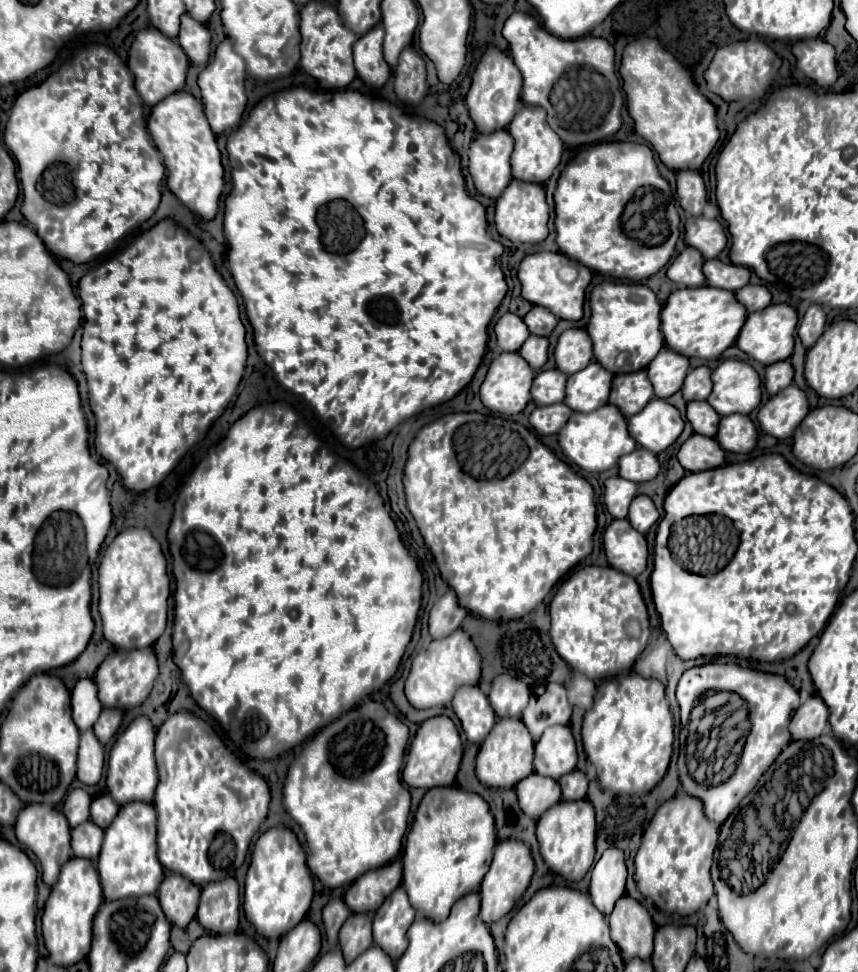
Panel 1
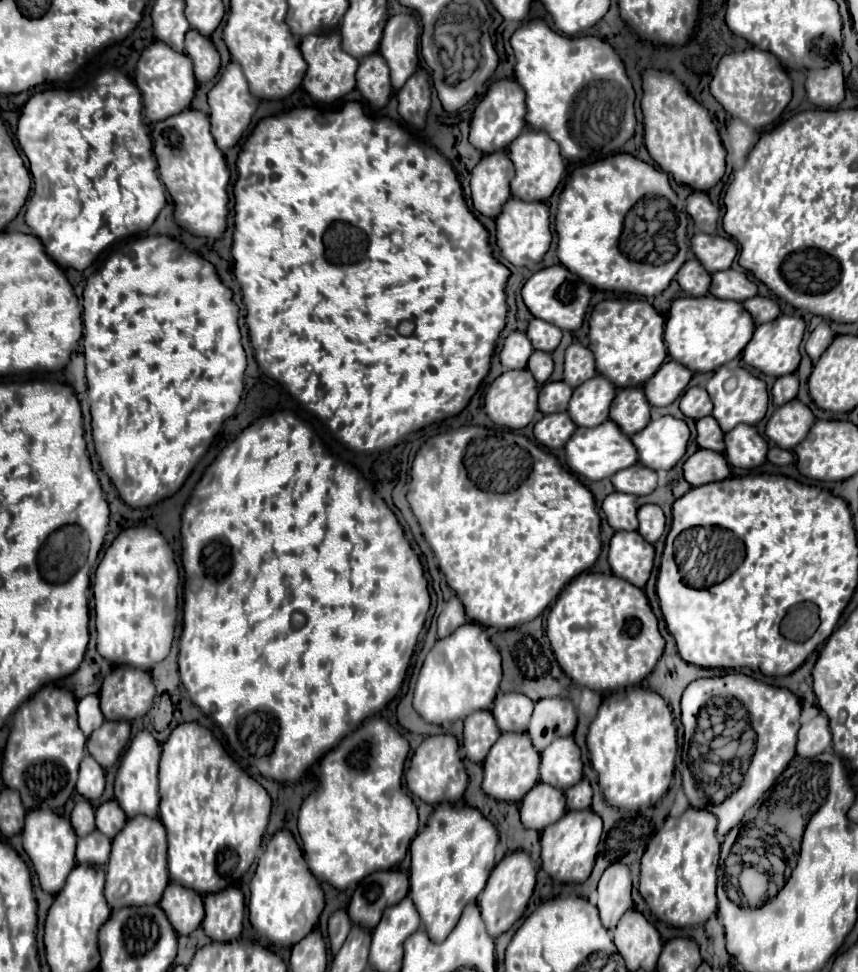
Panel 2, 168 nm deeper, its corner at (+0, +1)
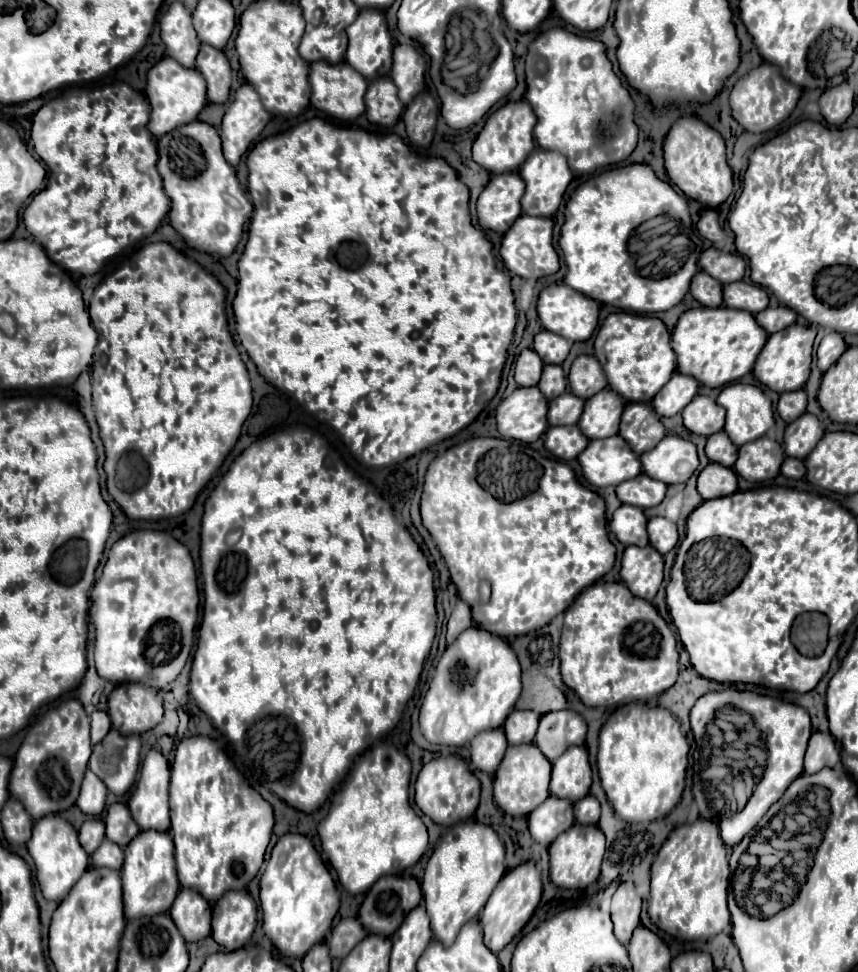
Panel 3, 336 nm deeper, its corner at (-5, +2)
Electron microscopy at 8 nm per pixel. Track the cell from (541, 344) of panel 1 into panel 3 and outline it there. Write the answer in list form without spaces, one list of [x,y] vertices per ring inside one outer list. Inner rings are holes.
[[[545,366],[543,368],[539,390],[547,396],[547,400],[553,400],[567,390],[567,380],[565,380],[561,366]]]

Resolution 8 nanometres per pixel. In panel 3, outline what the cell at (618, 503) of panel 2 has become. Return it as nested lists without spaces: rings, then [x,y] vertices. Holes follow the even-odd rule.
[[[619,506],[611,520],[611,534],[623,546],[649,546],[645,512],[635,506]]]

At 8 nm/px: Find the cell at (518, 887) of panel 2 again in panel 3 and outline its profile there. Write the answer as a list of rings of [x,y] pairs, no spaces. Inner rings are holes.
[[[525,862],[525,864],[509,870],[509,874],[505,874],[505,878],[501,878],[501,882],[497,884],[497,890],[493,890],[489,902],[485,904],[485,910],[481,914],[485,944],[489,946],[489,950],[493,954],[501,952],[515,938],[515,934],[521,932],[521,928],[529,922],[531,914],[535,912],[539,900],[541,900],[541,872],[537,870],[537,866],[533,862]]]

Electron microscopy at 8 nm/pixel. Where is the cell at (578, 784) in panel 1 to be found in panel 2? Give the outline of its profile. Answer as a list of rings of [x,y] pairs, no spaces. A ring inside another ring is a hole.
[[[586,777],[580,779],[580,783],[566,789],[566,803],[568,809],[588,809],[592,803],[592,787]]]

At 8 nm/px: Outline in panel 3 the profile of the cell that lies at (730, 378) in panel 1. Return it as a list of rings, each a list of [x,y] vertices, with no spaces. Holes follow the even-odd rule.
[[[729,384],[721,390],[717,404],[727,410],[725,432],[735,446],[753,442],[775,424],[771,400],[761,388],[749,384]]]

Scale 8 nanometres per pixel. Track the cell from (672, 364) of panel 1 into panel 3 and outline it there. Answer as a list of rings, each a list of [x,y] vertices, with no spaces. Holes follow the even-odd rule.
[[[673,372],[673,378],[663,386],[663,390],[653,398],[653,410],[659,416],[675,416],[679,414],[699,390],[699,382],[681,372]]]

